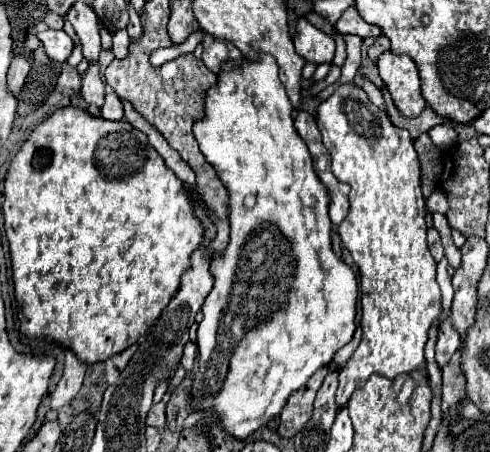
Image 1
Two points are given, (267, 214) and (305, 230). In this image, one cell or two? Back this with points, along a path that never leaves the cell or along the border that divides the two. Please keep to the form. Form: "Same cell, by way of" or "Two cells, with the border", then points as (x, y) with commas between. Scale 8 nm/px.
Same cell, by way of (285, 223)

